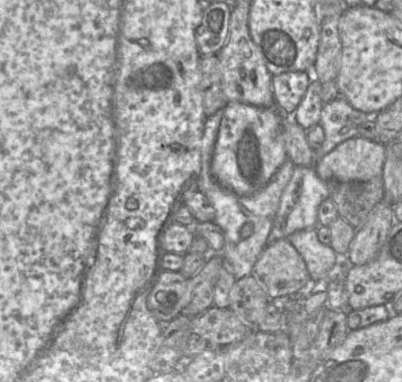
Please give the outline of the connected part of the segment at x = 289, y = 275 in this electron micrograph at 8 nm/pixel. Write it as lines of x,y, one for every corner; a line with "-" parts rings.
286,238
266,245
254,265
253,275
262,284
270,300
293,294
312,281
303,258

